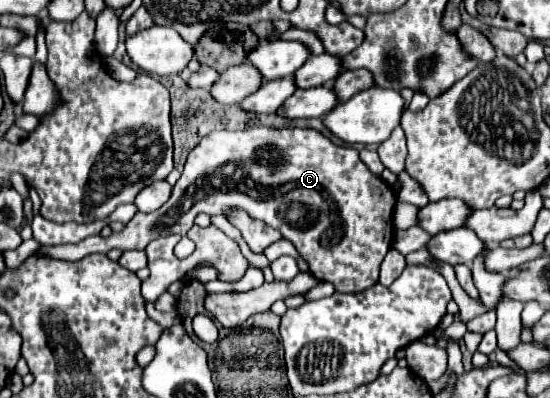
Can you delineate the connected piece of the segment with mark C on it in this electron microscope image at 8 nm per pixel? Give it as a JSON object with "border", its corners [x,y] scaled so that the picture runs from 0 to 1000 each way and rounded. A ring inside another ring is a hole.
{"border":[[[458,317],[436,332],[396,327],[367,347],[367,357],[342,387],[335,432],[320,457],[309,503],[284,533],[251,533],[222,583],[200,598],[164,593],[145,613],[116,618],[80,618],[69,638],[84,638],[109,653],[145,653],[160,638],[193,638],[204,623],[215,628],[262,628],[269,608],[287,593],[327,588],[335,593],[360,533],[375,538],[411,538],[418,523],[440,523],[458,548],[480,553],[487,568],[509,578],[509,588],[535,613],[542,638],[556,653],[564,688],[582,709],[607,714],[611,734],[658,734],[687,709],[687,678],[713,623],[716,563],[713,528],[720,492],[713,467],[705,467],[691,442],[676,442],[669,417],[651,397],[651,377],[640,367],[615,367],[589,337],[567,322],[484,322]]]}

